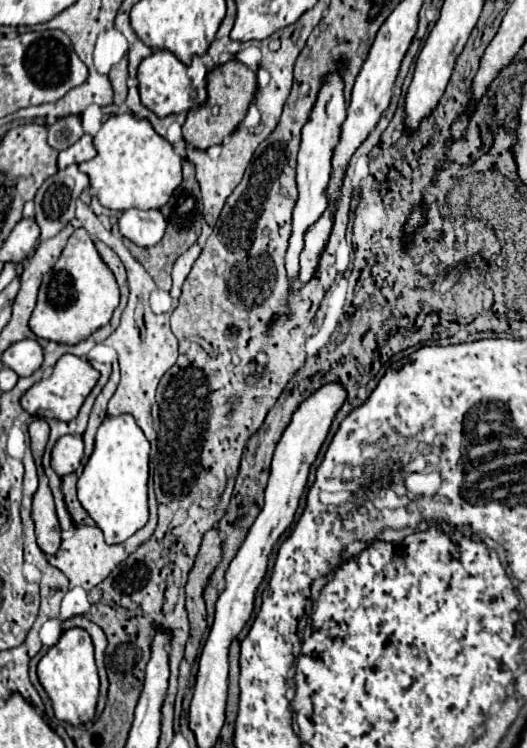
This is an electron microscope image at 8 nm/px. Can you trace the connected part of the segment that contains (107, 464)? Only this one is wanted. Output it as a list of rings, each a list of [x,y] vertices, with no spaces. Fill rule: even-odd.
[[[108,416],[100,424],[94,452],[78,478],[78,500],[104,532],[108,544],[124,542],[148,522],[148,454],[150,442],[132,416]]]

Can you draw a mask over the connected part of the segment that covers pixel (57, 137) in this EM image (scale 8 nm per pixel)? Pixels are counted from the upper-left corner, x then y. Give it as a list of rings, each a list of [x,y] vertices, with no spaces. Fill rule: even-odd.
[[[80,116],[58,118],[52,126],[48,126],[48,144],[54,150],[64,150],[72,146],[76,140],[80,140],[82,134],[84,130],[80,124]]]

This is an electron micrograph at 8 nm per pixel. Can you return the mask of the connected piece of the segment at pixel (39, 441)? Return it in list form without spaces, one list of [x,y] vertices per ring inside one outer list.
[[[36,418],[30,428],[28,428],[30,437],[30,448],[34,456],[44,456],[44,446],[48,440],[48,424],[40,418]]]

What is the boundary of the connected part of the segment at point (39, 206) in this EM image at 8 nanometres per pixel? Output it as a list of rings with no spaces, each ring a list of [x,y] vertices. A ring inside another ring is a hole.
[[[72,164],[44,180],[34,198],[36,224],[40,228],[40,238],[36,244],[56,236],[66,224],[70,224],[74,218],[74,204],[86,186],[88,176],[78,170],[78,164]]]

